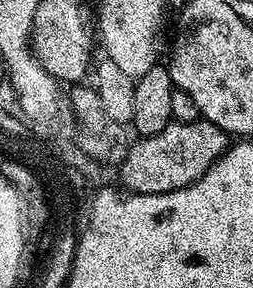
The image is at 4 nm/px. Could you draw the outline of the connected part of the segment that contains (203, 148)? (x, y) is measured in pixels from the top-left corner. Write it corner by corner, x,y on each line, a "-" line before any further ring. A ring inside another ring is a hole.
200,118
191,122
182,120
170,122
166,128
159,130
159,134
142,136
130,143
130,154
133,156
141,154
141,162
139,158
131,158
131,166
119,168
120,187
131,194
131,186
135,186
135,194
138,196
163,194
186,188
199,178
203,178
203,174
211,170
211,166
229,147
231,147
229,133
219,130
219,126
211,122

